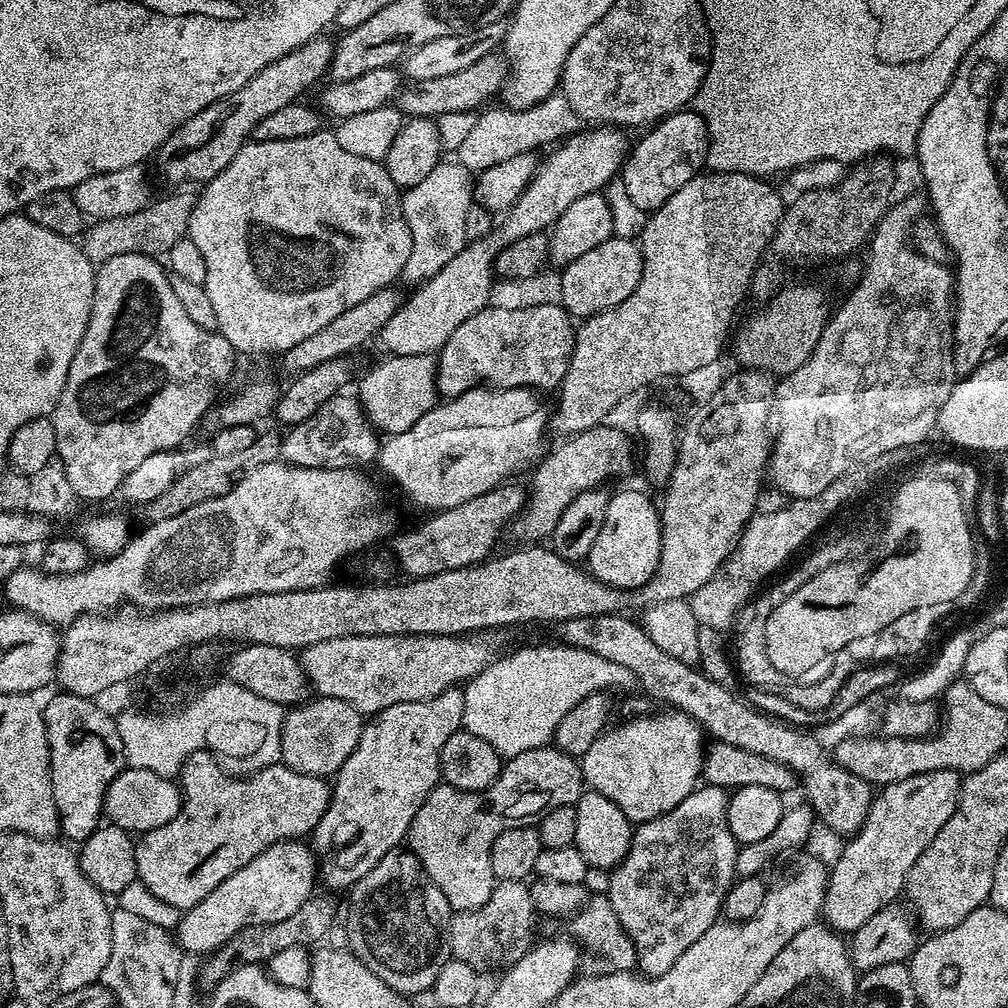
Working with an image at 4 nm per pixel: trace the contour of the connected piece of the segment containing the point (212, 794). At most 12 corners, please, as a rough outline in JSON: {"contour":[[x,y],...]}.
{"contour":[[186,758],[178,814],[136,845],[181,910],[328,809],[325,777]]}

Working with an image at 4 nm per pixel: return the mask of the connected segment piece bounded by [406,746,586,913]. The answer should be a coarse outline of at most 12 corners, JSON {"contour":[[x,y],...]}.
{"contour":[[555,746],[503,761],[486,790],[443,782],[407,847],[453,913],[497,884],[494,838],[586,791]]}

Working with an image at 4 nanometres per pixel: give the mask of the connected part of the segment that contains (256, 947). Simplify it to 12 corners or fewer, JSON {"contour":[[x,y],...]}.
{"contour":[[316,894],[282,922],[238,930],[201,963],[211,990],[243,964],[319,945],[335,906]]}

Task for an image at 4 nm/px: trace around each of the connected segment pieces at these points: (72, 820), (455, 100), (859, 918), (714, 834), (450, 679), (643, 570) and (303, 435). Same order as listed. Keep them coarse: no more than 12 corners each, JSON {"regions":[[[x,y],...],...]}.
{"regions":[[[59,695],[42,708],[60,832],[100,827],[126,767],[113,713]],[[503,55],[405,83],[394,107],[441,118],[483,109],[508,79]],[[961,773],[885,784],[828,874],[822,920],[857,932],[903,893]],[[723,788],[635,825],[606,895],[661,976],[721,919]],[[499,631],[347,636],[298,659],[361,716],[473,680]],[[636,488],[608,497],[587,571],[615,588],[654,574],[660,514]],[[337,394],[283,437],[285,464],[360,468],[381,437]]]}

